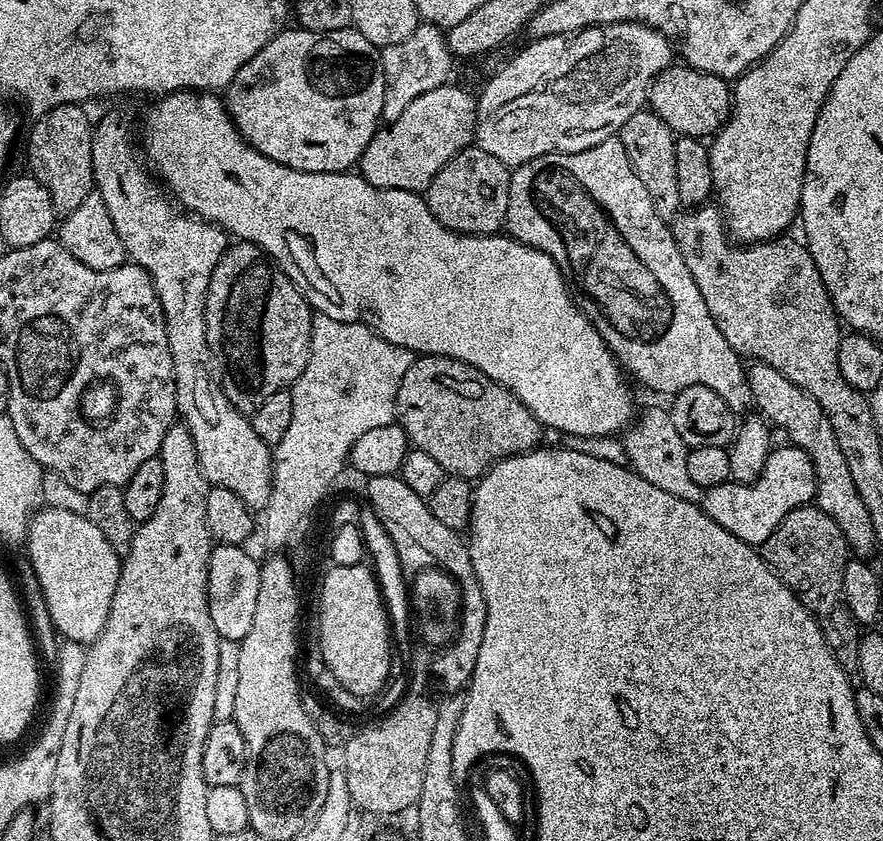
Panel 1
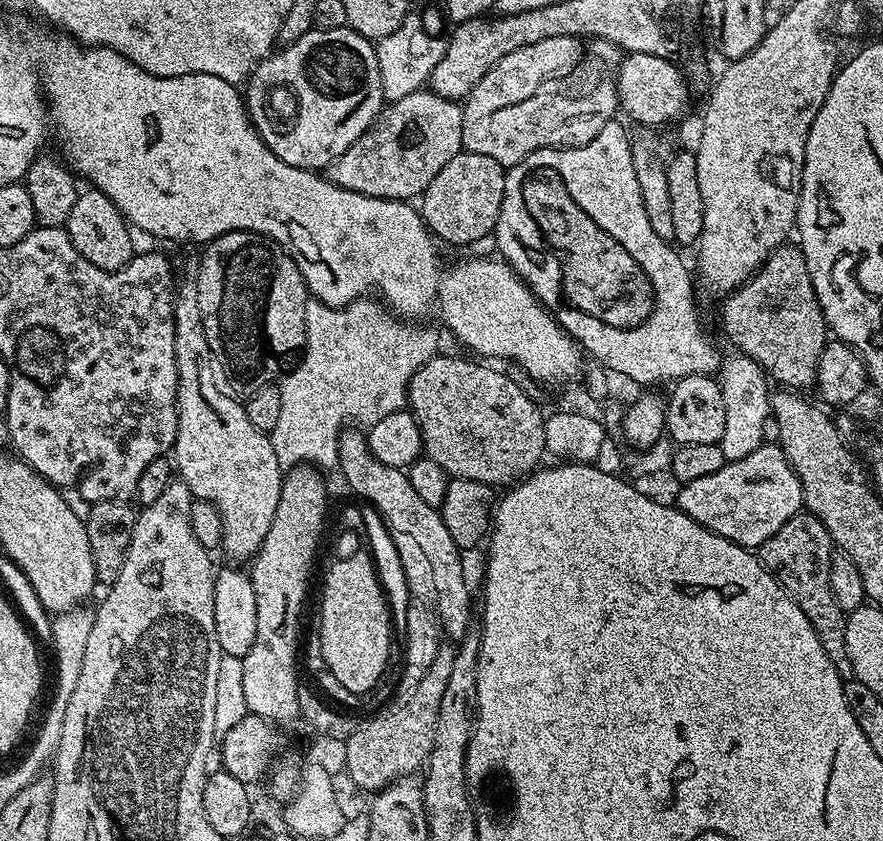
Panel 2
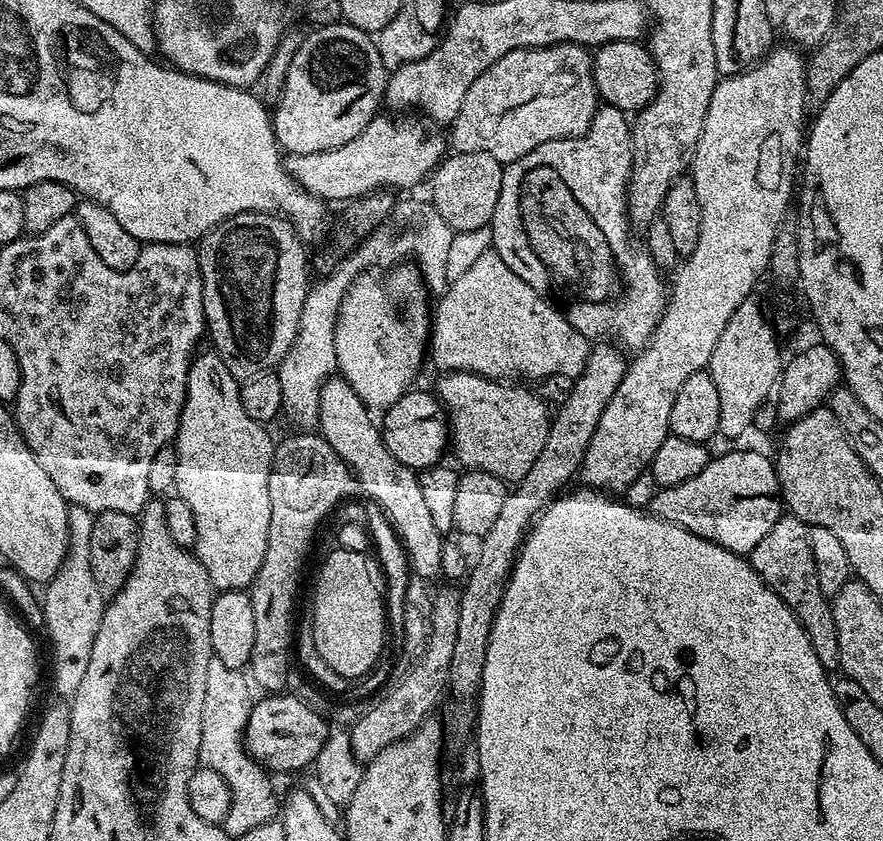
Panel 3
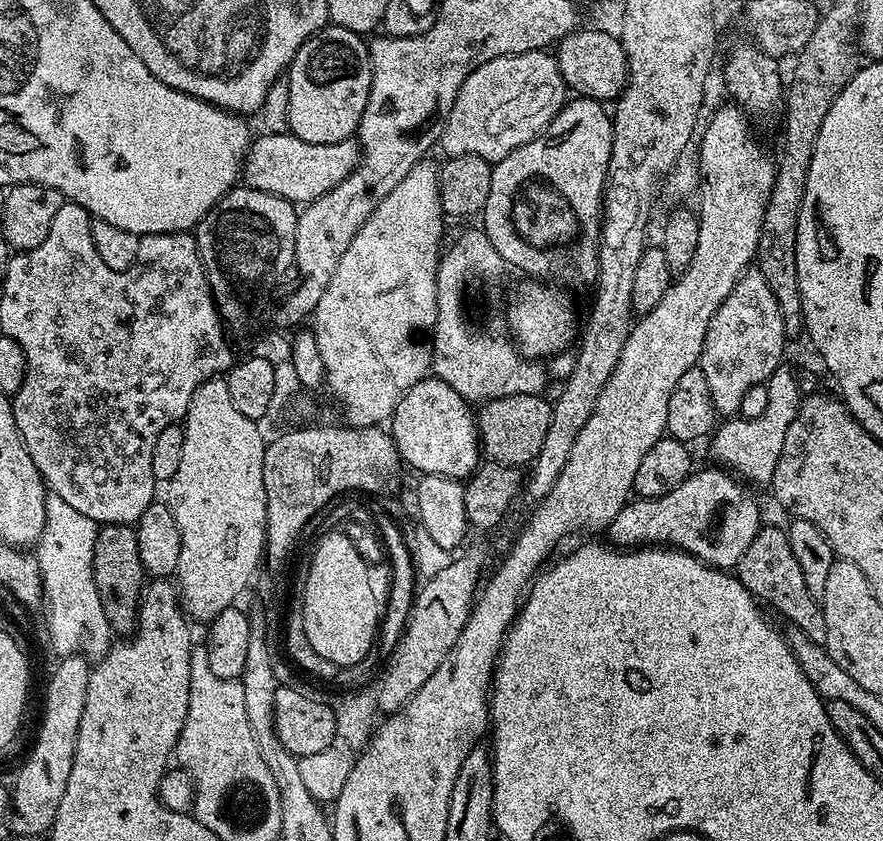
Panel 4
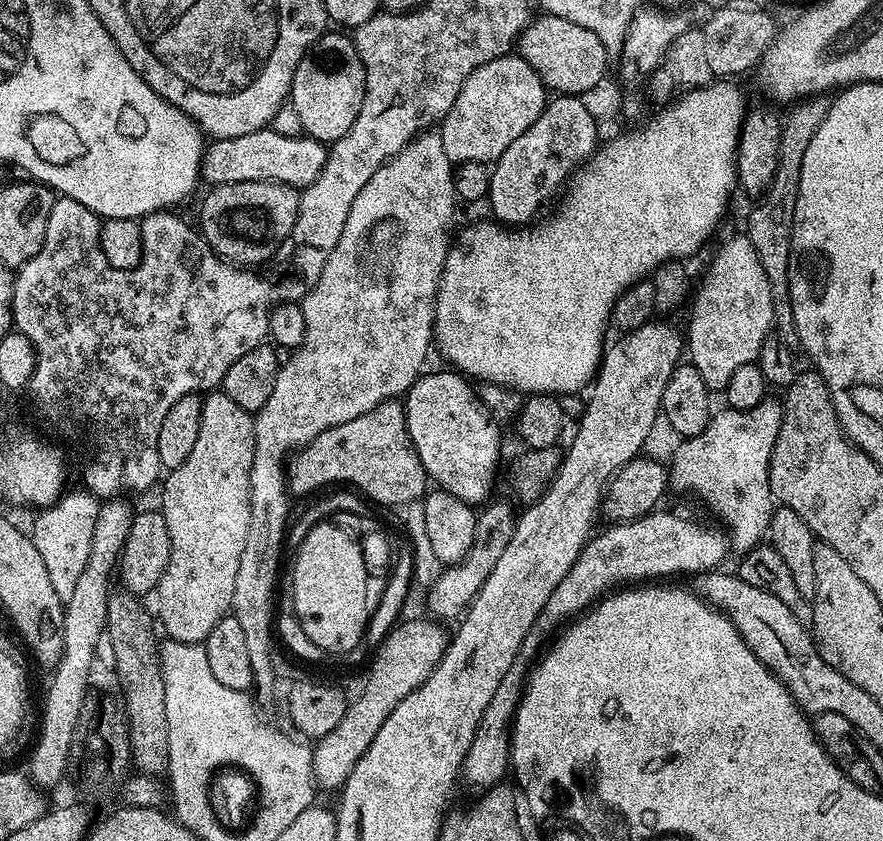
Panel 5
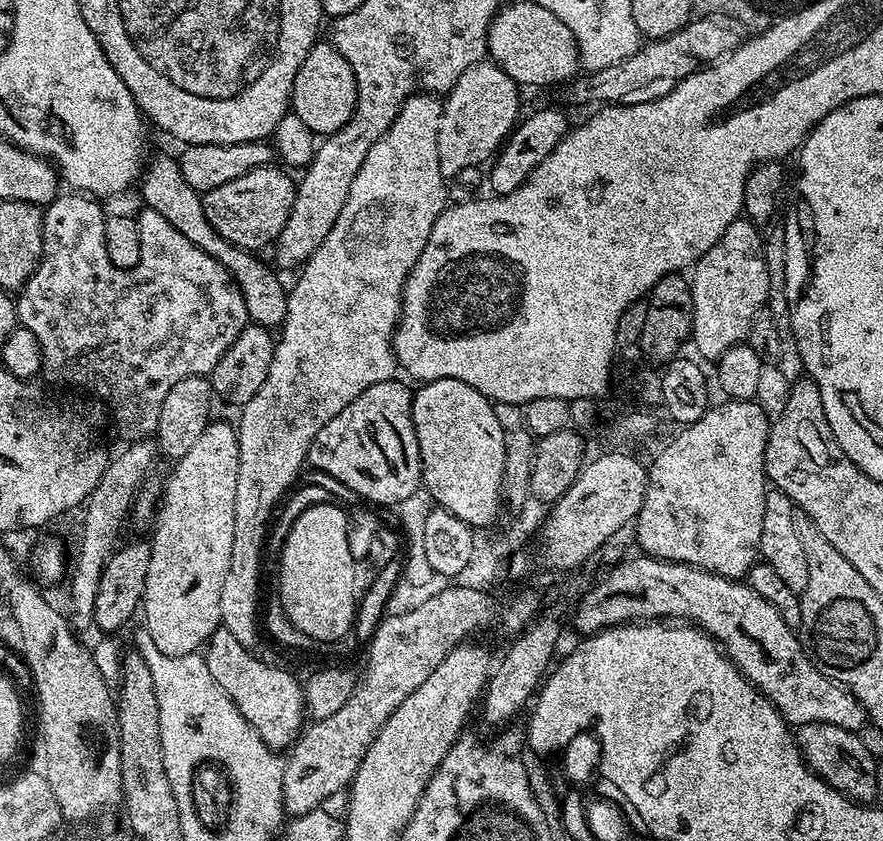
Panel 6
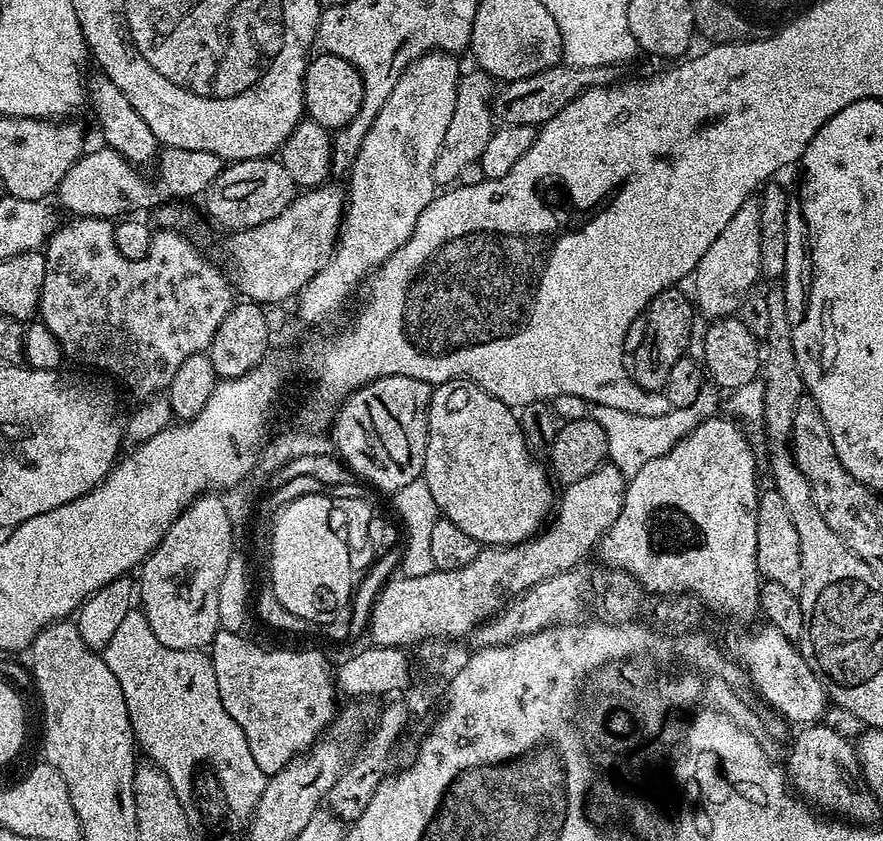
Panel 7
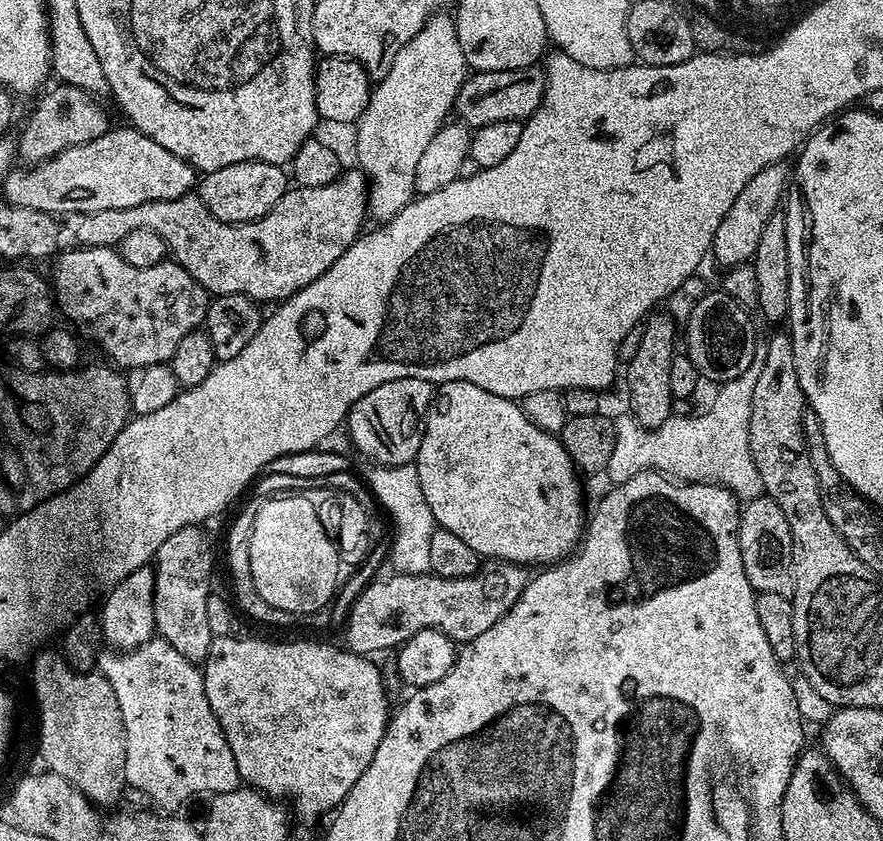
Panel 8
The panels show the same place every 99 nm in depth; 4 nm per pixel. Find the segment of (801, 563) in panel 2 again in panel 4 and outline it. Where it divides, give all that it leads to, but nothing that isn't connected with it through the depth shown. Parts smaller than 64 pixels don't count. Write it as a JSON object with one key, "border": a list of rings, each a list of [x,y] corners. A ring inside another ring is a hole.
{"border":[[[761,527],[754,542],[750,542],[746,549],[746,554],[742,554],[742,558],[736,563],[734,575],[761,605],[769,604],[778,615],[785,616],[792,623],[791,627],[795,631],[806,634],[810,642],[824,645],[826,618],[821,601],[806,588],[802,566],[798,566],[798,558],[794,558],[794,550],[790,550],[790,538],[783,527]]]}

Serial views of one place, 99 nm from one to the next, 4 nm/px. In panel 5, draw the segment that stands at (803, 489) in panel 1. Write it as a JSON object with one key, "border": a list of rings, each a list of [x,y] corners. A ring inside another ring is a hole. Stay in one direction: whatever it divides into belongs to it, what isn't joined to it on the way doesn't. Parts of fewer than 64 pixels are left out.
{"border":[[[684,504],[678,505],[673,512],[664,507],[657,507],[637,520],[609,523],[605,532],[597,531],[593,535],[578,554],[574,566],[570,566],[566,578],[554,586],[554,594],[550,594],[536,619],[535,630],[528,633],[520,648],[521,657],[535,657],[541,651],[539,632],[555,633],[617,586],[644,582],[649,578],[672,578],[668,576],[675,572],[711,572],[723,565],[720,563],[724,555],[729,555],[730,540],[715,523],[700,524],[695,510]]]}

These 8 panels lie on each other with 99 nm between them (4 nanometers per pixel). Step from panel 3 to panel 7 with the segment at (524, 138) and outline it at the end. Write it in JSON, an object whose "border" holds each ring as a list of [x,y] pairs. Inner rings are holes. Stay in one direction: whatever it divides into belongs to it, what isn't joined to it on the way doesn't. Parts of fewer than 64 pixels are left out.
{"border":[[[465,71],[460,77],[454,102],[454,115],[450,117],[450,126],[446,126],[446,138],[442,138],[438,158],[434,158],[434,178],[440,186],[455,185],[462,170],[479,161],[482,150],[486,150],[486,142],[490,142],[494,131],[494,123],[492,124],[494,112],[490,107],[490,101],[494,96],[494,81],[482,71],[471,71]]]}

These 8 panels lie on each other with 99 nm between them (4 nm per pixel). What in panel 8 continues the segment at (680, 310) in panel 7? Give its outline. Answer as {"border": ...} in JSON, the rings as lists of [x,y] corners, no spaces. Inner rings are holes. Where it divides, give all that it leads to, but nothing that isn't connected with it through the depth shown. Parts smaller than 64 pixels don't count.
{"border":[[[656,310],[647,317],[644,335],[635,357],[627,361],[628,396],[632,399],[630,415],[645,428],[662,426],[674,415],[674,401],[670,394],[670,362],[678,355],[676,324],[666,313]]]}

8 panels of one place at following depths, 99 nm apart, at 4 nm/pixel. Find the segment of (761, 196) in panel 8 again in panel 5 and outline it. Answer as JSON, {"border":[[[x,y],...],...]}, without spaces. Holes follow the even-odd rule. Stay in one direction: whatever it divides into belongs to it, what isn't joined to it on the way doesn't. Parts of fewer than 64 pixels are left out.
{"border":[[[747,234],[734,237],[717,254],[712,269],[701,284],[699,281],[691,308],[688,332],[686,328],[689,361],[702,374],[709,391],[723,391],[742,366],[759,359],[760,350],[776,322],[770,282],[766,270],[762,270],[762,262],[758,262],[758,250],[754,250],[754,242],[750,242]]]}

